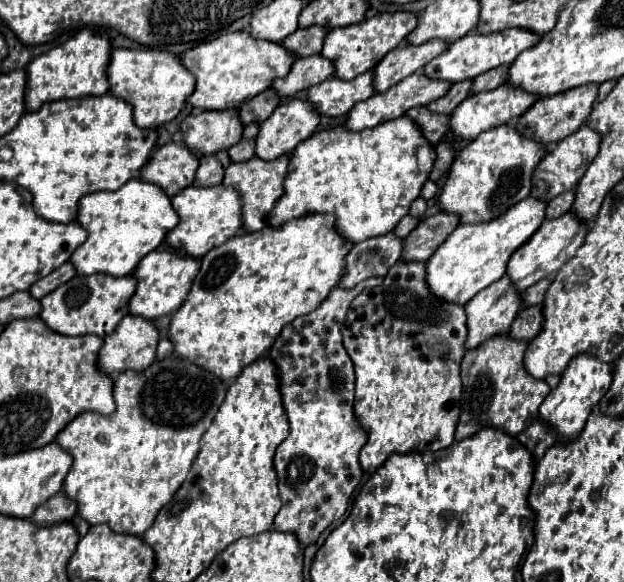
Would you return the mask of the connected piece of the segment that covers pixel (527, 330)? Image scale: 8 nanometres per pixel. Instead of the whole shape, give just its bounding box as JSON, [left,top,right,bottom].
[510,305,542,339]

